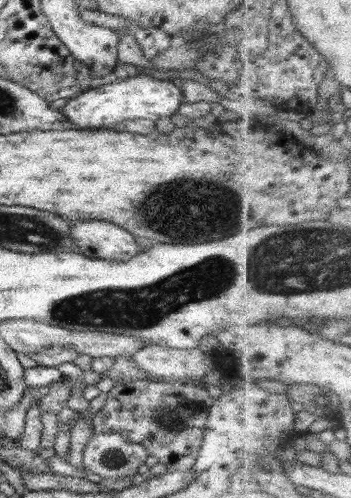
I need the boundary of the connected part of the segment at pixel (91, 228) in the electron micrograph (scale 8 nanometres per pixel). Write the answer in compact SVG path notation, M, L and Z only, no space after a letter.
M104 220L70 222L70 224L72 224L70 238L84 256L126 261L126 258L134 257L136 252L142 250L134 240L134 236L116 224Z

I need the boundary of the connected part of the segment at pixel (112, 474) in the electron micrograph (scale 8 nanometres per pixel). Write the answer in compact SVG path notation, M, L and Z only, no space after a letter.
M94 433L83 446L83 465L102 479L115 481L125 475L137 477L140 466L149 457L142 445L131 442L121 433Z

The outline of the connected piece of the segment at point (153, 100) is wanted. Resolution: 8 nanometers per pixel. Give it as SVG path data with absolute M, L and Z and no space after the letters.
M140 74L80 92L72 100L68 99L60 111L78 128L110 128L110 125L126 120L146 119L156 123L176 114L182 103L182 89L171 80L158 80Z

